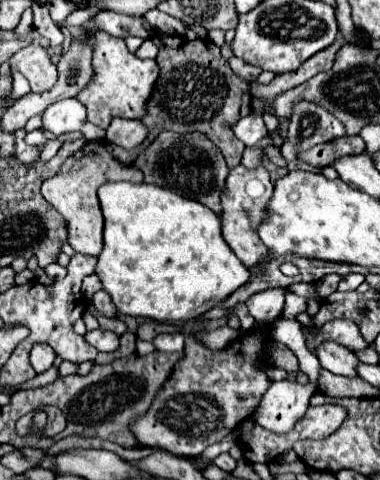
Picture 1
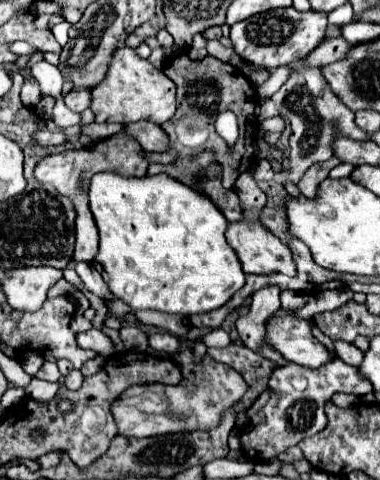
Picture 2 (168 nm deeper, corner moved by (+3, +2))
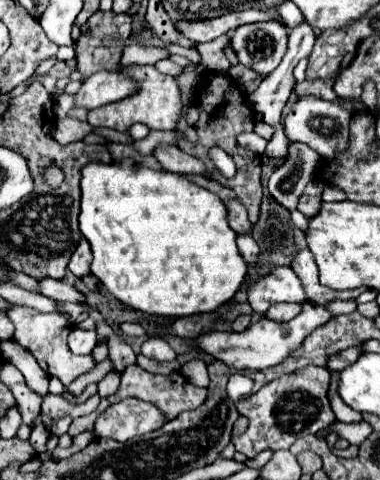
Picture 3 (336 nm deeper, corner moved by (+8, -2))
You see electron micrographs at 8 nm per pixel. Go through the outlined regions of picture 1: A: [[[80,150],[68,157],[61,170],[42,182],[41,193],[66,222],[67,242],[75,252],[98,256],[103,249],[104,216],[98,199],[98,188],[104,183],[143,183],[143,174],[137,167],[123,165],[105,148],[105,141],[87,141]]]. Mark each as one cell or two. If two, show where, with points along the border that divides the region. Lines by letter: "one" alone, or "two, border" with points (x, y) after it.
A: one

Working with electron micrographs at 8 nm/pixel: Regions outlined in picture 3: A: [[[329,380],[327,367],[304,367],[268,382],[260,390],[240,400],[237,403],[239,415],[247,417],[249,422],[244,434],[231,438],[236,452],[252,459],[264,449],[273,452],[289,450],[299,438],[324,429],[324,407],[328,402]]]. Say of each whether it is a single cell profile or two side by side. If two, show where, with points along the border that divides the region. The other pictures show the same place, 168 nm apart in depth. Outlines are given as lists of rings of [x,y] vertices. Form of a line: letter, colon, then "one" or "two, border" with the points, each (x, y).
A: one

